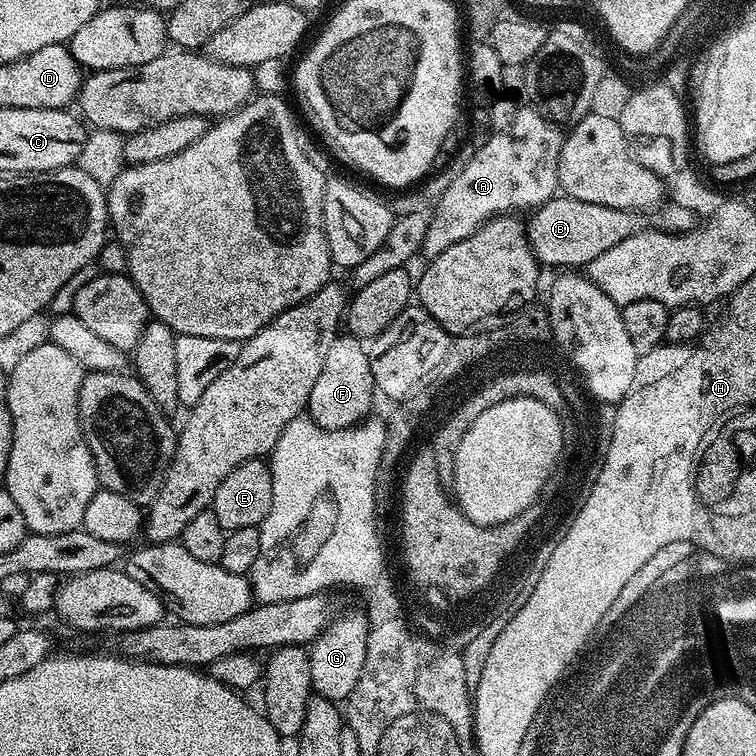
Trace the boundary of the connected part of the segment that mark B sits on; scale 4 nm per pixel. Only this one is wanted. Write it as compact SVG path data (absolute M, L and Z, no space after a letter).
M563 194L553 196L543 207L535 209L531 216L532 222L530 220L526 226L528 245L545 269L579 269L638 231L637 217L631 212L578 202Z

